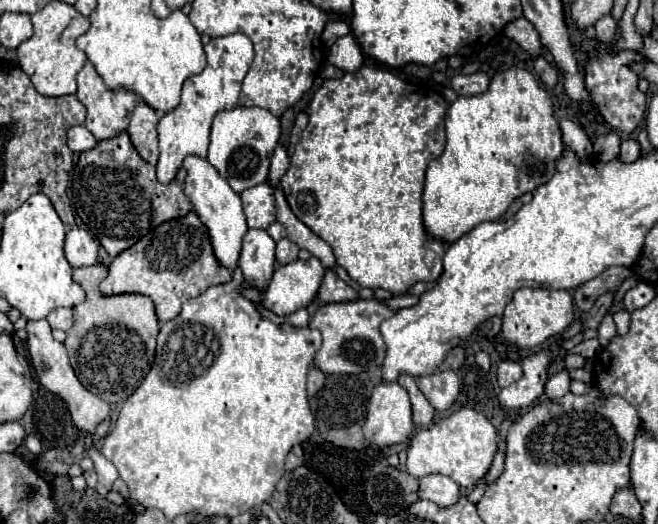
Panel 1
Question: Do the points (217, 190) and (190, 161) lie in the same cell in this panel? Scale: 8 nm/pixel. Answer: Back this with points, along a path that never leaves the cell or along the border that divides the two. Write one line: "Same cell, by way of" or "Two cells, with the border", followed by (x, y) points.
Same cell, by way of (215, 183)

